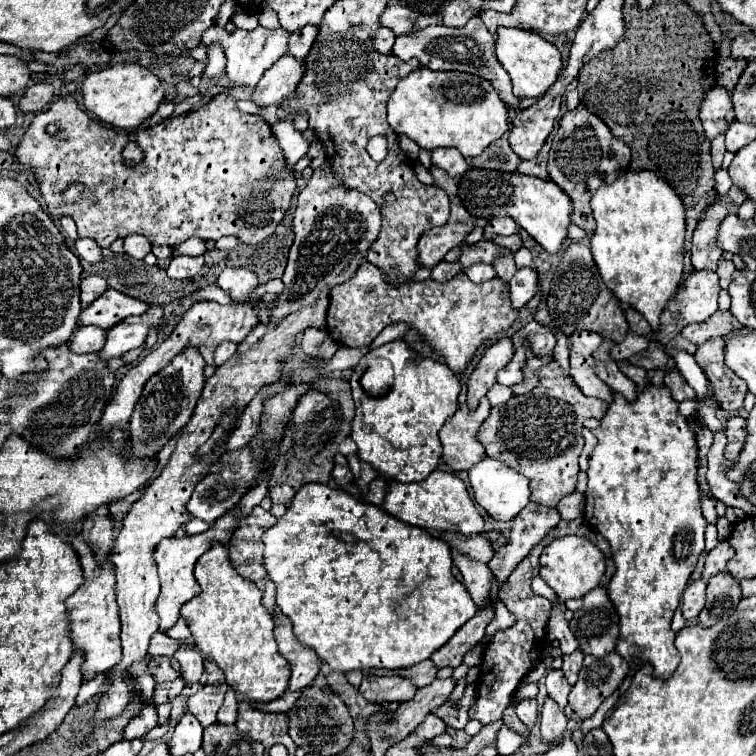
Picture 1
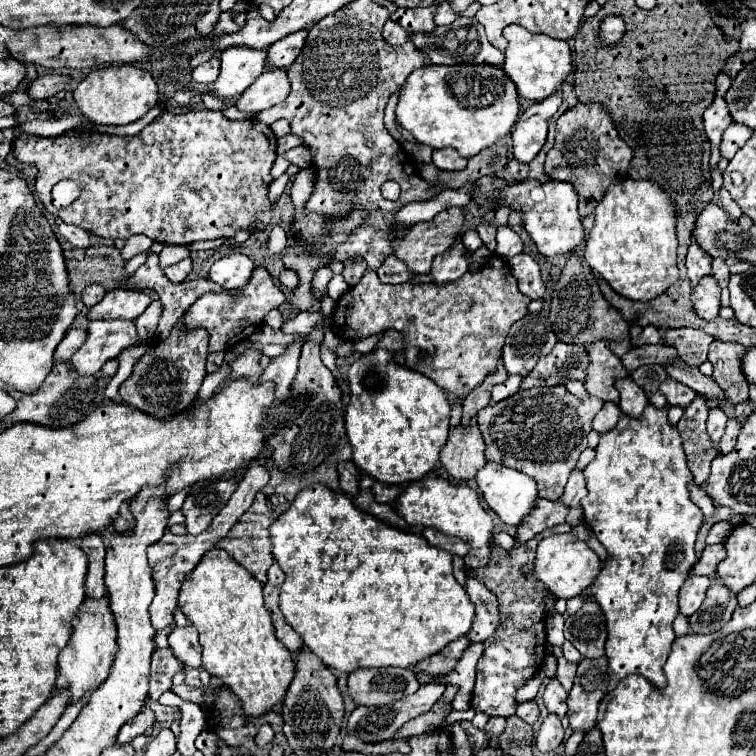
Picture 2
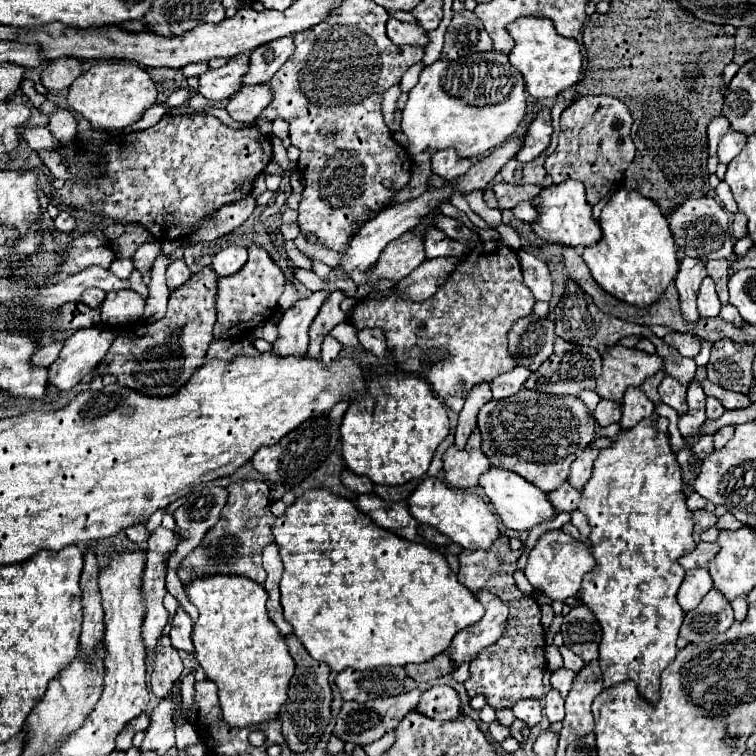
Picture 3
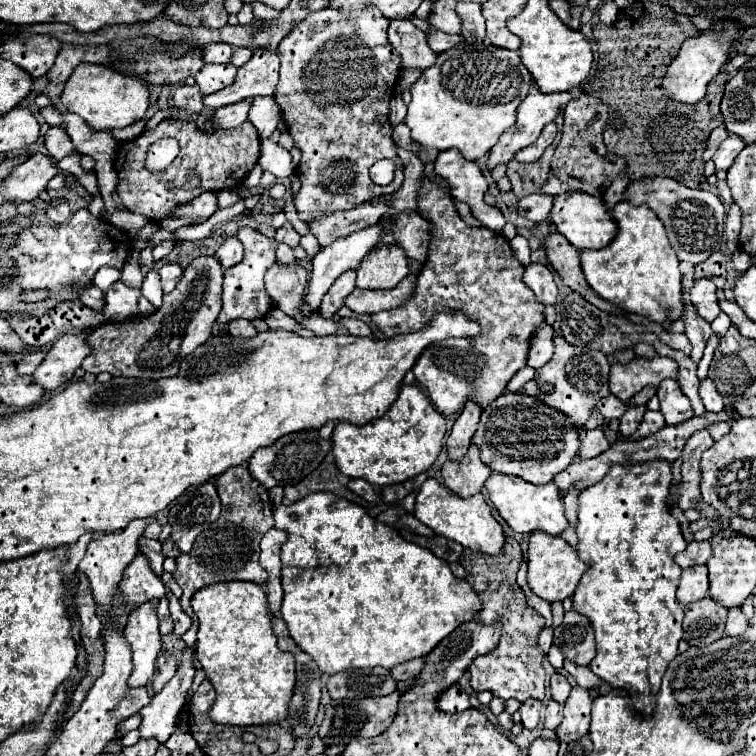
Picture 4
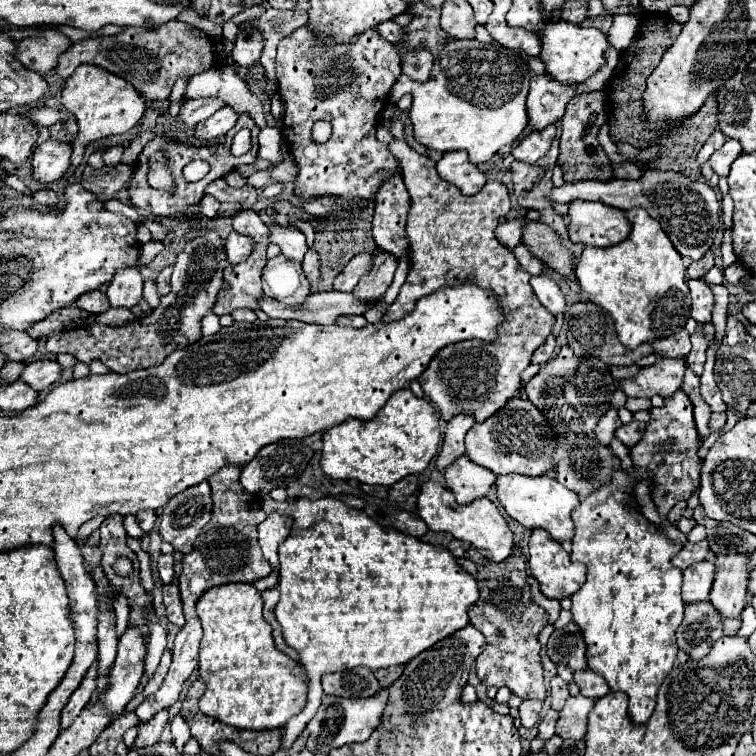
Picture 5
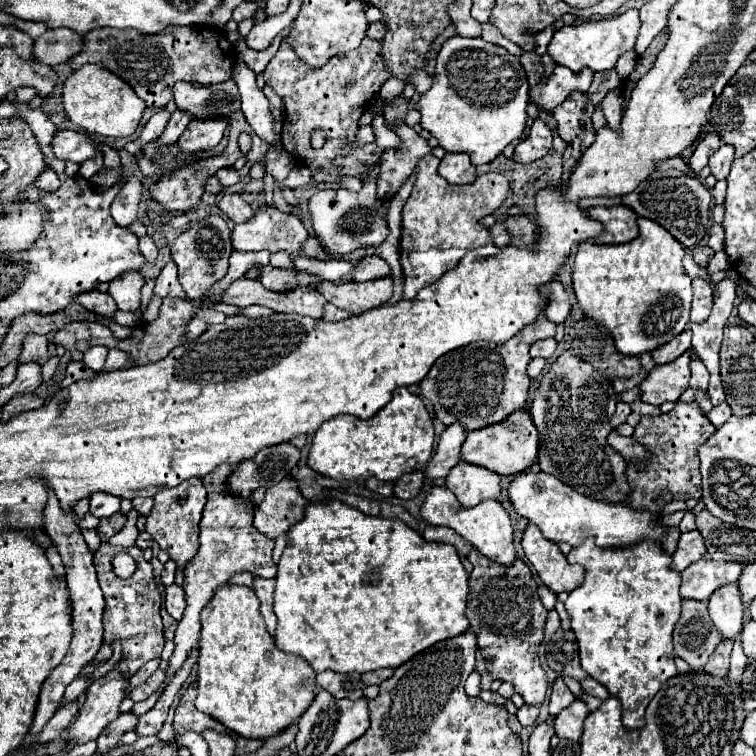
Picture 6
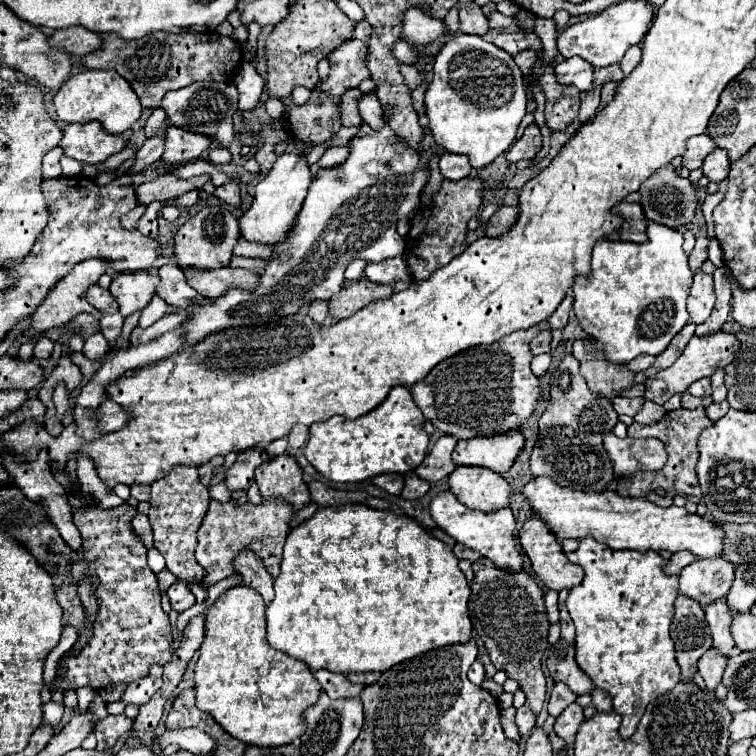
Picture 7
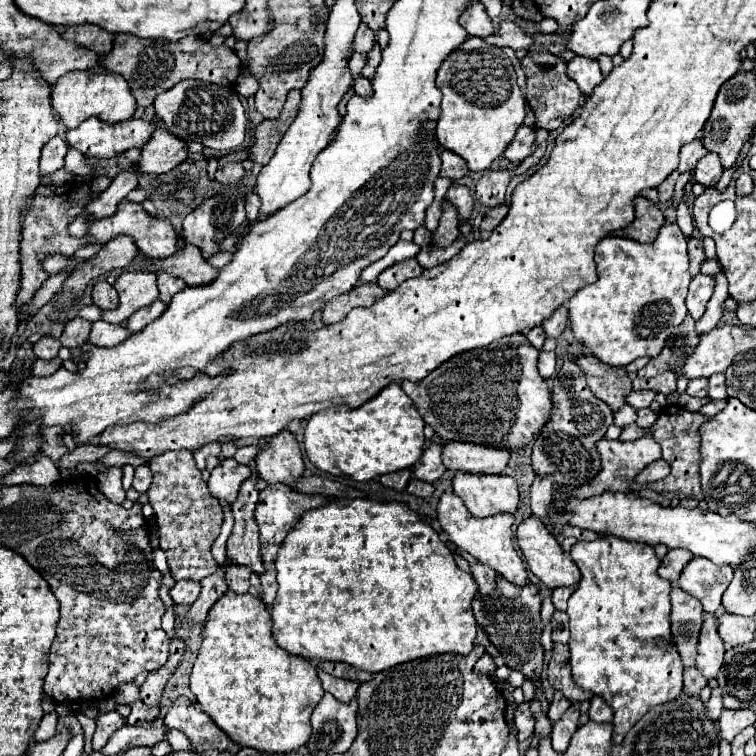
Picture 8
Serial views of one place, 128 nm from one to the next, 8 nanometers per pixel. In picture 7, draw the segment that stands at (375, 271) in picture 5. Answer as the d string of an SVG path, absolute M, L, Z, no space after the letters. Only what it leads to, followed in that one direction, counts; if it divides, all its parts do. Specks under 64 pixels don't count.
M362 278L352 284L346 284L336 296L332 296L328 314L336 320L348 318L356 314L360 308L364 308L370 302L384 300L392 294L392 288L388 284L372 284L370 280Z

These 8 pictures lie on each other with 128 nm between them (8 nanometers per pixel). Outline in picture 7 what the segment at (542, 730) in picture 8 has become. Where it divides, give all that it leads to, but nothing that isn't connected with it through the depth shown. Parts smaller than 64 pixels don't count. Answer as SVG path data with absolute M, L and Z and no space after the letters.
M490 560L474 562L472 570L476 572L470 584L472 594L468 600L472 626L488 648L492 664L498 670L504 670L510 678L518 680L526 694L526 706L534 714L540 714L546 700L546 678L540 668L540 658L544 654L546 634L550 628L544 608L544 592L524 570L504 572Z

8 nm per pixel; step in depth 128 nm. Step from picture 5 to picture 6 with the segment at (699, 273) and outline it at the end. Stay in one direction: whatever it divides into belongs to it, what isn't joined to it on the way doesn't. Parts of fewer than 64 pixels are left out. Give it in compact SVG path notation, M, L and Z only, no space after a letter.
M696 244L696 248L692 252L694 252L694 262L698 266L706 266L708 260L714 256L714 250L710 246L704 246L704 244Z

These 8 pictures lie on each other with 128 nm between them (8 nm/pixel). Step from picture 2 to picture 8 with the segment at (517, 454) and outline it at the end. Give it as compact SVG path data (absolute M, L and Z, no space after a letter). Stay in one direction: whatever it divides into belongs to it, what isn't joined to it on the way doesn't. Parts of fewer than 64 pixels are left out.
M448 442L442 448L442 462L450 472L462 470L472 474L502 474L508 458L508 450L468 442Z

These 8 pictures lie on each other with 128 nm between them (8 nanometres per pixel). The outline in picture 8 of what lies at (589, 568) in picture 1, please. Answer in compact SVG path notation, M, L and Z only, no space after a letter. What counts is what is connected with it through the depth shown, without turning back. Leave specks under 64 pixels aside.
M530 516L528 520L524 520L518 530L516 530L516 542L530 566L530 570L542 580L542 584L546 584L550 590L558 588L558 586L576 586L580 582L580 570L578 566L572 562L572 558L562 550L560 542L550 534L550 530L542 524L540 518Z

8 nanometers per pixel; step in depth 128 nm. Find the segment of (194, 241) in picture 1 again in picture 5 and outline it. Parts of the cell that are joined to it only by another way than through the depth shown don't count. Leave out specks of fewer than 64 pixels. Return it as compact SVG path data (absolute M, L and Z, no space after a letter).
M144 282L144 300L150 304L152 310L160 304L160 296L156 292L156 284L154 282Z

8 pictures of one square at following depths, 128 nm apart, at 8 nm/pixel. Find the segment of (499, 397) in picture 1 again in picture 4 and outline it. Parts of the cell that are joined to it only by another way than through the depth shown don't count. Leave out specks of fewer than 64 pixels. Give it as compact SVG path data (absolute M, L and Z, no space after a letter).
M526 366L526 368L522 368L520 372L516 372L516 376L508 382L508 386L506 386L506 392L518 392L528 380L532 380L532 376L536 374L536 370L534 368L530 368L530 366Z

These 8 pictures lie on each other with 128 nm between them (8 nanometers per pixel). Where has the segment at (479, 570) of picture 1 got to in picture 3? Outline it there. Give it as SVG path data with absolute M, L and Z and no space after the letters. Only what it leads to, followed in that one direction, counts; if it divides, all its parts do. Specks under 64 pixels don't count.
M480 592L476 598L486 608L486 614L480 622L460 630L444 650L444 654L450 656L454 668L472 662L484 648L496 644L496 640L506 630L508 606L490 592Z

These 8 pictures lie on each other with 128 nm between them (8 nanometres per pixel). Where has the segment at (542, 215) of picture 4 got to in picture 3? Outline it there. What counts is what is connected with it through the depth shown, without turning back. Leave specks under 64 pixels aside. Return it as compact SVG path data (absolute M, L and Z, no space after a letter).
M520 202L512 212L518 220L524 220L524 222L534 222L538 216L538 210L530 202Z

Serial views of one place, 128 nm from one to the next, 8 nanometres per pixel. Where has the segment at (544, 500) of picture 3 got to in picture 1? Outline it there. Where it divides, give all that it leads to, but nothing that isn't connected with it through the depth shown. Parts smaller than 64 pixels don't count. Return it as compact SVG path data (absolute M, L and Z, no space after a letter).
M484 458L484 460L480 460L476 466L472 466L468 470L468 476L470 476L470 486L472 486L472 492L474 492L476 502L494 520L510 522L530 502L530 480L526 480L526 476L518 474L516 470L508 468L504 462L498 462L494 458Z

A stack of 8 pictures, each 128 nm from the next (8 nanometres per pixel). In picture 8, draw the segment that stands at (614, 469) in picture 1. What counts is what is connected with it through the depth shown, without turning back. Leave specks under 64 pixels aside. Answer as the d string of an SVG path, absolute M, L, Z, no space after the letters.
M616 536L592 542L580 540L570 550L572 560L582 572L576 592L568 600L570 616L570 666L574 682L598 696L614 710L612 742L620 744L630 726L634 726L656 704L670 702L682 694L682 660L670 634L670 582L662 580L656 570L660 560L648 544L632 544Z

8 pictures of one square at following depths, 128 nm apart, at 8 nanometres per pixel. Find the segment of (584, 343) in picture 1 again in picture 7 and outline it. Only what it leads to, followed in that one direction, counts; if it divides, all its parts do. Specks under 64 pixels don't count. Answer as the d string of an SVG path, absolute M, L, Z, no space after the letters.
M724 330L714 332L714 334L708 334L708 336L694 336L694 338L688 342L688 348L684 348L684 352L678 356L678 360L676 360L672 366L660 370L660 372L652 378L652 380L662 380L662 382L666 382L666 390L662 392L662 396L656 398L656 396L648 390L646 398L654 400L654 402L658 402L658 404L664 404L674 392L686 392L686 388L688 388L694 380L700 380L700 378L704 378L704 376L712 376L712 372L716 372L716 370L720 370L720 368L726 368L726 366L734 360L734 356L736 356L738 350L740 350L740 340L738 340L734 334L724 332Z

